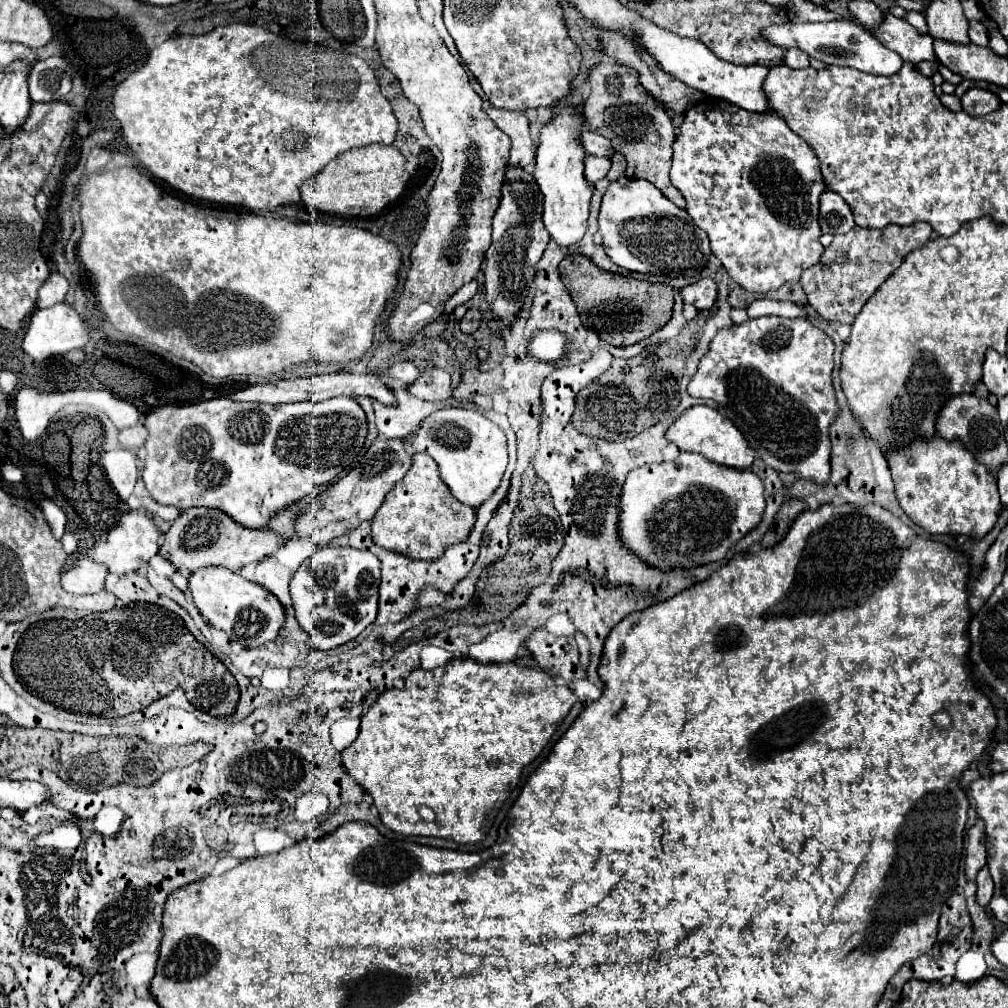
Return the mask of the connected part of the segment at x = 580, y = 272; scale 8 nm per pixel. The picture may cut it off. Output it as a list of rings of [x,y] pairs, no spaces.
[[[571,254],[567,256],[561,264],[559,264],[559,274],[561,274],[561,282],[565,284],[565,288],[569,290],[571,298],[575,300],[581,320],[583,324],[597,332],[601,340],[613,344],[613,346],[631,346],[637,344],[645,338],[649,338],[653,332],[657,332],[659,328],[663,328],[669,318],[671,318],[671,310],[673,310],[673,288],[667,284],[651,284],[645,280],[635,280],[631,276],[619,276],[613,272],[607,272],[603,268],[595,268],[595,264],[583,256],[583,254]]]

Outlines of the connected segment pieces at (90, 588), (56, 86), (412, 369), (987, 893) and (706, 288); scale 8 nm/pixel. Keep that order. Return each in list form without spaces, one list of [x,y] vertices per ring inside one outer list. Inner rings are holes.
[[[81,558],[71,570],[61,574],[61,586],[71,594],[97,594],[103,590],[107,578],[107,568],[103,564],[95,564],[91,558]]]
[[[53,56],[35,62],[27,76],[29,96],[33,102],[53,102],[63,98],[71,90],[71,78],[67,76],[67,60]]]
[[[399,362],[399,364],[395,364],[395,366],[389,368],[389,376],[407,382],[407,386],[413,384],[413,380],[419,378],[419,374],[421,372],[419,372],[419,368],[413,362]]]
[[[985,866],[977,874],[977,902],[985,908],[991,900],[991,896],[993,896],[993,884],[991,884],[991,876],[987,872],[987,866]]]
[[[703,278],[697,284],[689,284],[683,290],[683,300],[697,310],[711,310],[717,302],[717,284],[711,278]]]

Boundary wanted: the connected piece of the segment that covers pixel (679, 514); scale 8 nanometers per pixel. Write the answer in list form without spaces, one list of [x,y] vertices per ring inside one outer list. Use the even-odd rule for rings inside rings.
[[[681,452],[673,462],[645,464],[627,474],[619,496],[617,534],[621,544],[639,556],[647,566],[669,572],[673,568],[697,568],[725,558],[727,550],[735,546],[747,532],[751,532],[763,518],[765,486],[751,470],[733,470],[709,462],[701,454]]]

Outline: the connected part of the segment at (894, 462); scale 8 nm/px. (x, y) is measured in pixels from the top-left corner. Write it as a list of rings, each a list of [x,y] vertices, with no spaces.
[[[933,436],[931,440],[915,440],[909,448],[891,450],[885,456],[895,480],[895,492],[903,512],[927,534],[965,534],[979,540],[993,530],[997,514],[1001,510],[997,484],[991,472],[987,472],[987,468],[983,468],[983,464],[979,464],[975,456],[967,452],[967,448],[963,448],[961,444],[947,444],[941,436]]]

